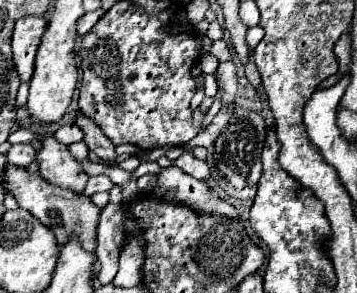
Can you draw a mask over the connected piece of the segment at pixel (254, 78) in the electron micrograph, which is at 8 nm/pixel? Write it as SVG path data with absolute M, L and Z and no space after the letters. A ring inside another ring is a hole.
M250 58L248 60L248 64L246 64L248 68L244 68L244 74L246 74L246 78L248 78L248 82L250 82L250 86L252 88L256 88L256 90L260 90L260 72L254 68L254 60Z

